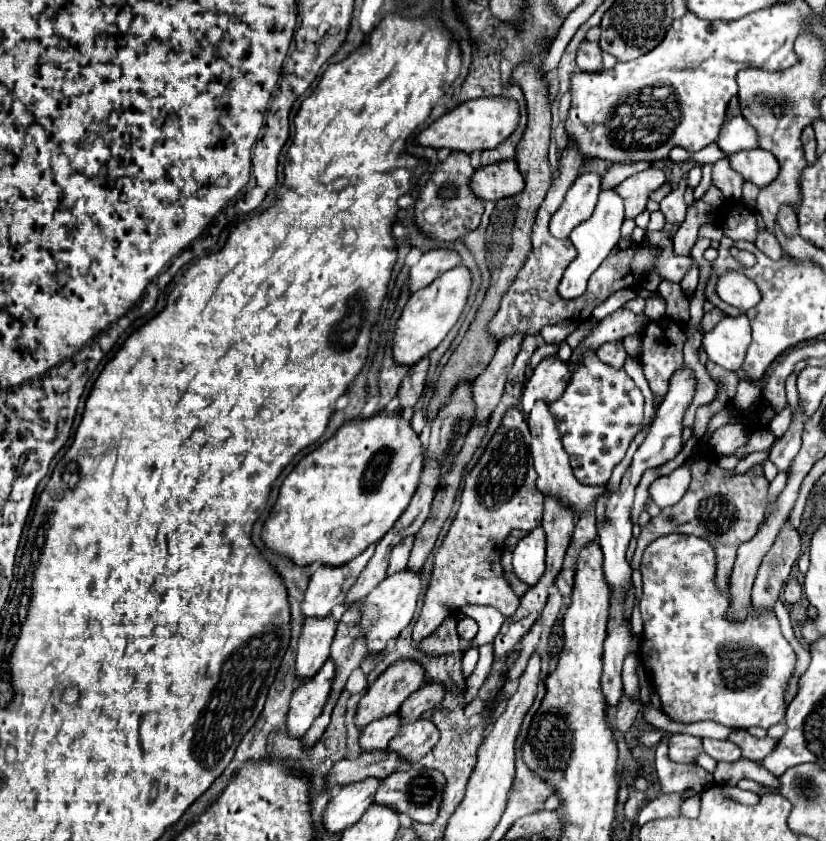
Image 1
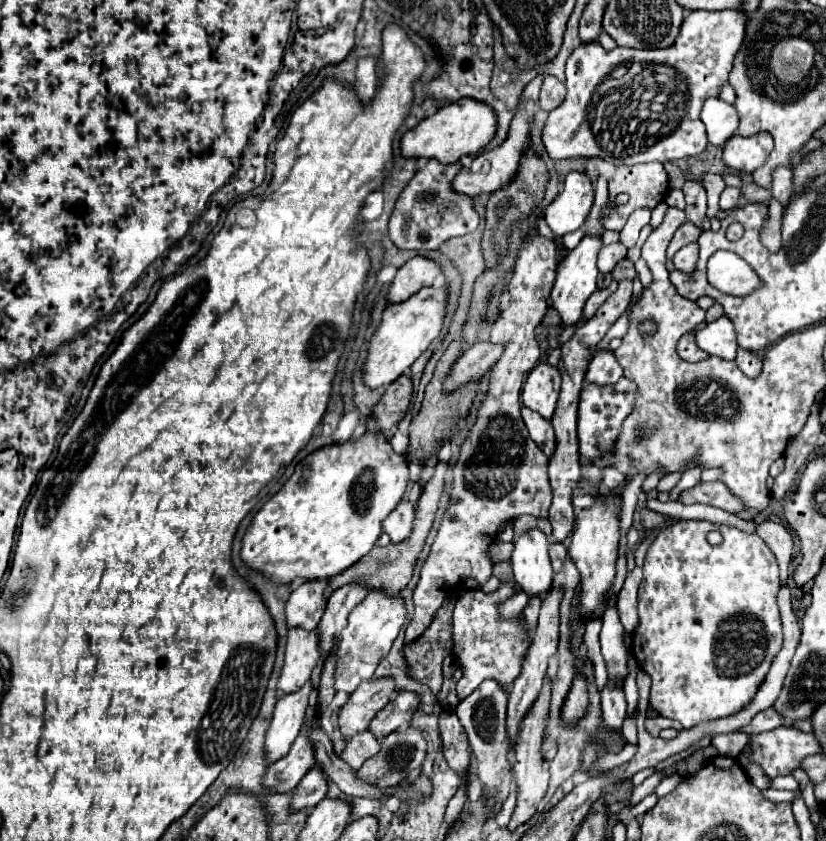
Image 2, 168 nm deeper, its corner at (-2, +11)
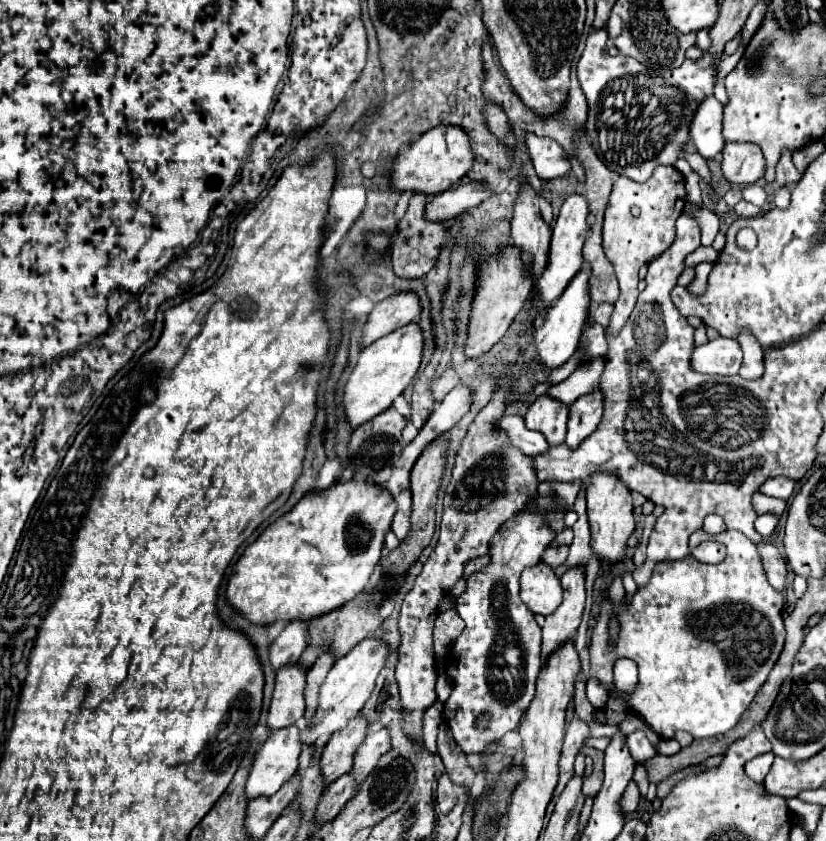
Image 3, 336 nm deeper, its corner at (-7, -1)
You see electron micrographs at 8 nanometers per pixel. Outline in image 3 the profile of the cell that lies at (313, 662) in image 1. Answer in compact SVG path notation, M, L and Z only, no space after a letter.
M299 663L293 667L279 669L267 715L269 731L293 725L303 717L305 713L303 689L305 689L305 669Z

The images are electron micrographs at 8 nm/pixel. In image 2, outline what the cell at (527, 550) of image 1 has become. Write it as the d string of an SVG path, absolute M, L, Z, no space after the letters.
M540 529L526 531L514 541L512 569L514 579L528 595L544 595L552 587L552 567L548 557L550 539Z

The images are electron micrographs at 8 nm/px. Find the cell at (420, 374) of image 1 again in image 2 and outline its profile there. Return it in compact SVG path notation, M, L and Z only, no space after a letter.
M404 373L402 377L398 377L398 381L394 381L394 385L386 387L380 403L372 413L378 419L376 431L386 433L392 427L396 427L404 419L410 399L412 399L412 379L408 373Z

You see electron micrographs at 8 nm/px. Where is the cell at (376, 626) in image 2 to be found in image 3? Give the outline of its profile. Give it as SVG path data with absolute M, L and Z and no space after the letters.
M367 637L365 641L357 643L345 657L335 661L335 665L331 667L329 675L325 677L325 681L321 685L319 705L317 705L317 711L311 719L313 727L305 727L299 735L301 745L305 745L305 747L325 745L335 731L343 729L349 719L359 715L359 711L363 709L365 701L369 699L369 695L375 687L375 679L377 679L379 671L383 669L387 655L389 655L389 647L383 641Z

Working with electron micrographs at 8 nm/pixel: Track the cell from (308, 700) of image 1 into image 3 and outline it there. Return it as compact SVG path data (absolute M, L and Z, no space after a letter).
M291 725L285 729L277 729L269 735L269 739L263 743L263 747L255 753L253 757L253 767L245 785L245 797L247 801L255 799L255 797L271 797L275 795L281 785L285 785L289 781L289 777L295 775L297 771L297 759L301 753L301 743L299 743L299 725Z

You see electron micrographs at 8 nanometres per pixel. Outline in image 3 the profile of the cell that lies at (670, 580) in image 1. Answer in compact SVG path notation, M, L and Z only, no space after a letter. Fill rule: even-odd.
M695 531L689 537L689 549L697 547L703 541L721 541L727 547L725 559L717 565L705 565L693 557L679 561L661 561L659 565L655 565L649 583L643 589L637 589L631 601L621 599L617 603L611 603L609 597L603 599L601 613L589 645L589 655L591 655L589 677L597 679L611 695L615 695L615 683L613 683L615 661L627 657L637 663L639 683L635 691L631 695L623 695L623 699L627 703L627 709L641 715L645 723L663 739L673 739L677 731L687 731L695 739L703 739L733 729L743 711L757 695L759 687L765 683L785 643L785 627L783 627L785 597L769 585L755 543L743 537L743 533L735 531L723 531L719 535L707 535L705 531ZM611 615L615 615L619 623L619 633L615 641L611 641L609 637Z

